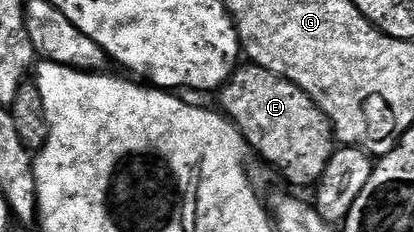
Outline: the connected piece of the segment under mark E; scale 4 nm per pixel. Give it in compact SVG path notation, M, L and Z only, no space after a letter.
M242 64L224 83L220 97L222 97L221 113L237 126L242 137L246 139L247 147L253 153L255 150L272 169L279 170L294 186L309 186L310 188L320 181L322 173L335 152L336 139L328 116L324 116L324 112L310 99L308 92L276 76L276 72L268 72L268 68Z

